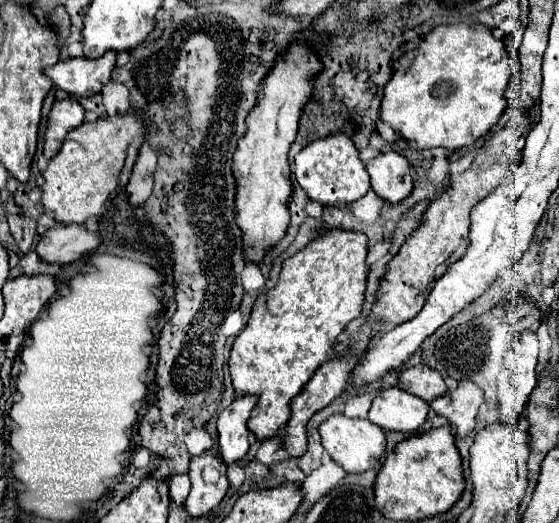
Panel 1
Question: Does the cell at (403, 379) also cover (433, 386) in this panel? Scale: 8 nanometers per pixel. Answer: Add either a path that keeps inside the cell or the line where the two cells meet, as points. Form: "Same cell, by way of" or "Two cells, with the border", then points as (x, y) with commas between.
Same cell, by way of (429, 393)

